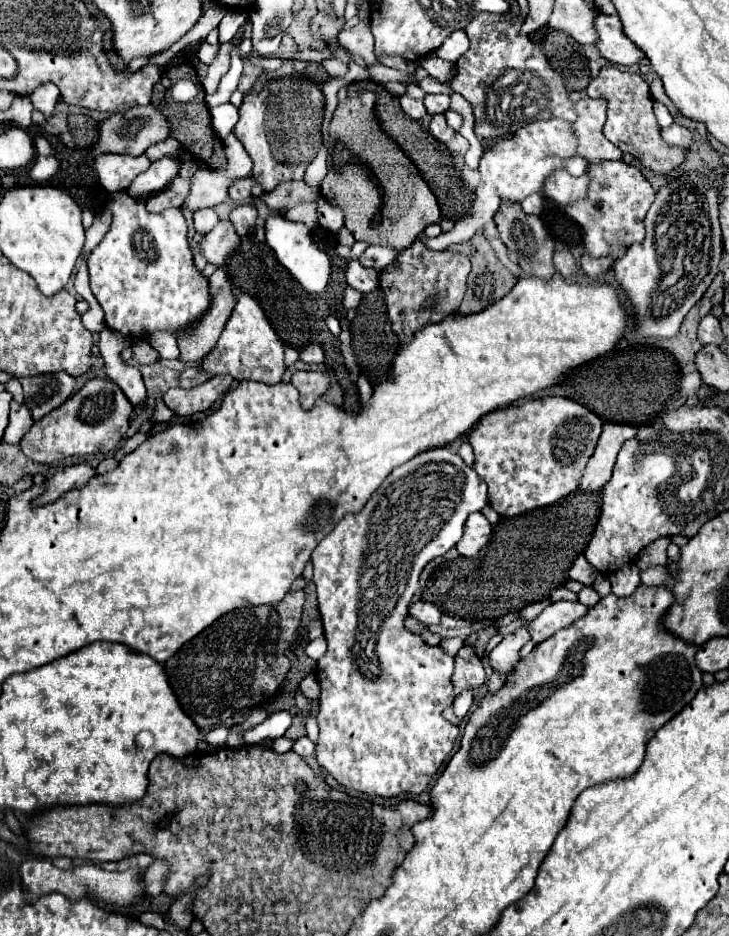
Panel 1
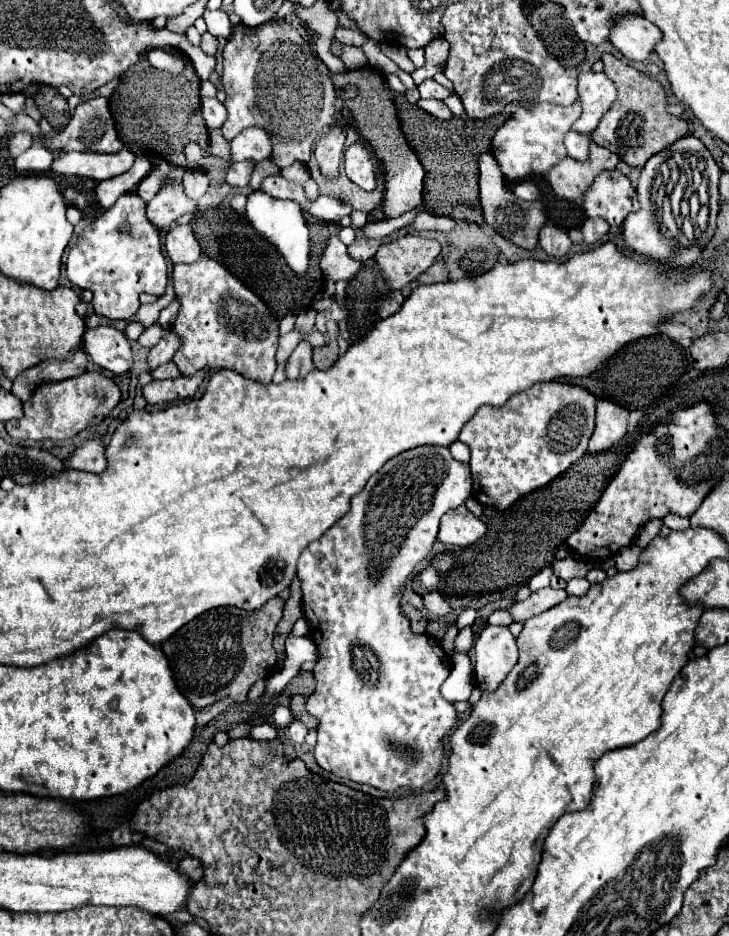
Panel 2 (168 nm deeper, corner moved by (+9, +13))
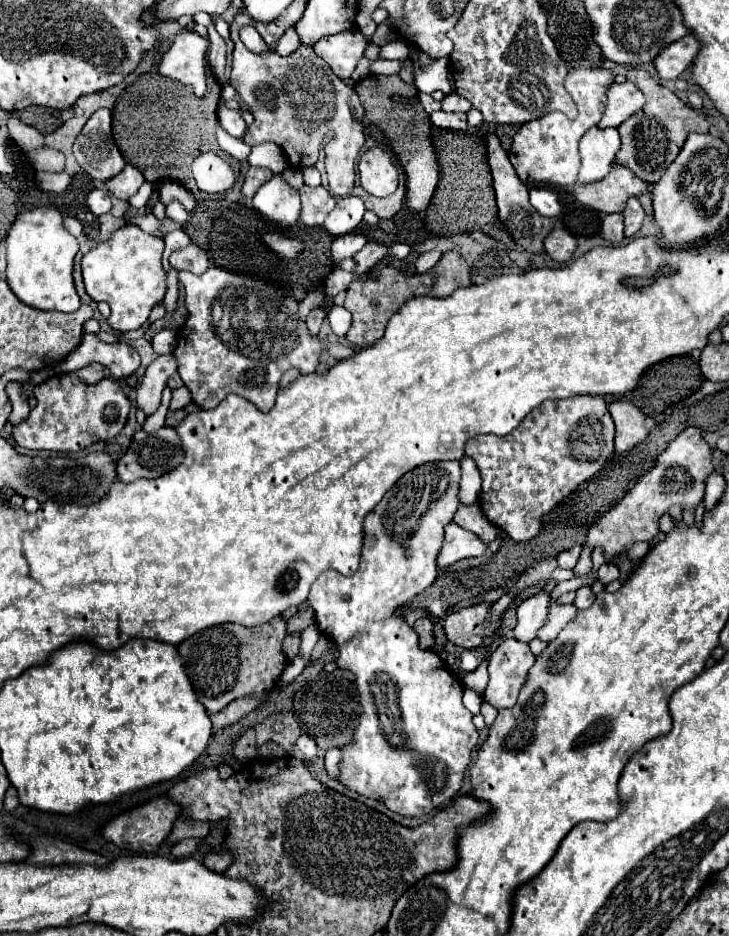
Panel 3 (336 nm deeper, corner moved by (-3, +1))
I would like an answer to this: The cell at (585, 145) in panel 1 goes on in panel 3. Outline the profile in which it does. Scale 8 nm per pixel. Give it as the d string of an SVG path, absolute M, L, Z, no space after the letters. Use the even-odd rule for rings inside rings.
M629 81L613 83L607 89L607 107L605 107L603 119L599 121L599 127L601 129L619 127L637 109L641 109L643 103L645 103L645 97L633 83L629 83Z

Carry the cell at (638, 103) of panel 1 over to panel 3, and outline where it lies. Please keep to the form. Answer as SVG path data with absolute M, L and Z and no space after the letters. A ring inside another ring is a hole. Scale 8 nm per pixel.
M633 67L627 71L625 77L633 85L637 85L637 89L645 95L647 101L637 113L633 113L619 127L621 149L617 151L615 159L619 165L625 165L627 169L631 169L639 179L643 179L647 183L657 183L661 171L681 151L687 135L689 133L707 133L709 123L697 111L693 111L689 105L685 105L675 93L671 93L671 89L667 89L655 77L651 77L647 71Z

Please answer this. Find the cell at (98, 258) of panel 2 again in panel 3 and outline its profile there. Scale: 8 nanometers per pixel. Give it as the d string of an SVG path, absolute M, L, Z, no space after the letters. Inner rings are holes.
M125 223L107 241L93 247L81 259L83 283L93 301L105 301L111 307L107 323L115 331L131 331L145 325L151 309L165 297L165 269L161 265L163 239L141 231L135 223Z

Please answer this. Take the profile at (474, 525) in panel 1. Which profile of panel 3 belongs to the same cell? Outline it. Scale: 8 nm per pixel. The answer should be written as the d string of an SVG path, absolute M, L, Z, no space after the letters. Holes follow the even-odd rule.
M449 523L445 527L445 545L437 557L437 567L447 567L465 557L481 557L487 549L489 545L475 533L459 527L457 523Z

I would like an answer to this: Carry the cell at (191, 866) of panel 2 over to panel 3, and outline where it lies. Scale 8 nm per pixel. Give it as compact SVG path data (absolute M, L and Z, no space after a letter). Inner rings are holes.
M221 851L221 853L209 853L205 859L203 859L203 865L215 873L223 873L229 865L231 865L231 855L227 851Z

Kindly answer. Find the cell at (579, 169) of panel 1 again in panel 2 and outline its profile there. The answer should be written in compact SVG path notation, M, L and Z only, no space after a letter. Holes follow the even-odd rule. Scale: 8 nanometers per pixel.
M569 131L565 135L565 147L569 151L569 157L577 159L577 161L585 161L589 157L589 145L591 145L591 135L585 137L585 133L577 133L577 131Z

